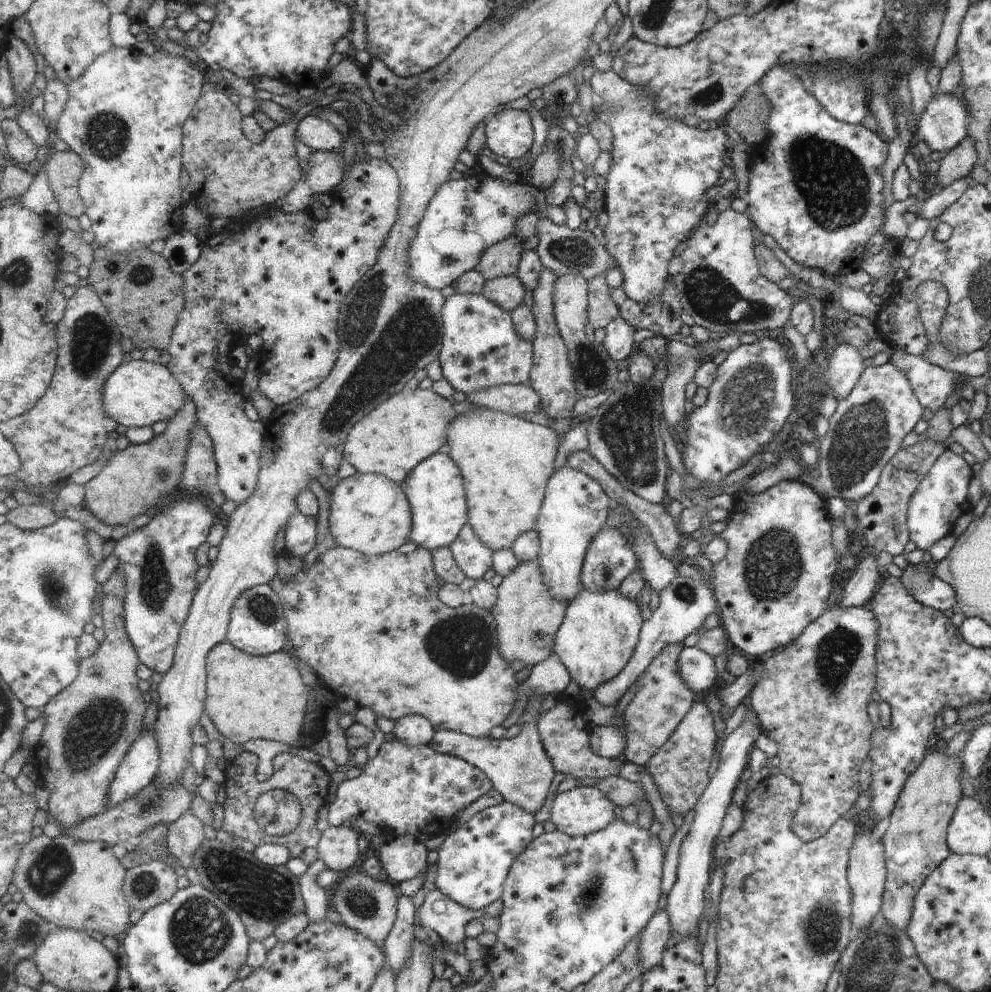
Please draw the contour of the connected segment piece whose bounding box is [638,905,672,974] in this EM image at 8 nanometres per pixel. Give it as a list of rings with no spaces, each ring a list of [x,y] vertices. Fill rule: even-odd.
[[[663,905],[640,936],[638,957],[643,974],[663,962],[663,951],[671,937],[670,918]]]

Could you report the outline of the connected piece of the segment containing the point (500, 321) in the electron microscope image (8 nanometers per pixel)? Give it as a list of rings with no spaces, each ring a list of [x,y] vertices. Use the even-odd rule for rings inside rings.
[[[455,292],[446,300],[443,307],[443,322],[445,336],[440,354],[440,364],[443,378],[447,379],[459,392],[466,396],[497,385],[527,385],[531,371],[534,368],[533,341],[524,339],[514,325],[514,319],[509,311],[490,301],[485,295],[461,294]]]

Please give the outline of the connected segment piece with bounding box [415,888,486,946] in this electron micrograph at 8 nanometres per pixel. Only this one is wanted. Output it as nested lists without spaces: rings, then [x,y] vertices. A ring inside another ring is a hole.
[[[437,888],[424,894],[415,916],[425,930],[434,930],[445,944],[455,946],[466,939],[465,926],[473,918],[483,919],[486,915],[483,909],[467,908]]]

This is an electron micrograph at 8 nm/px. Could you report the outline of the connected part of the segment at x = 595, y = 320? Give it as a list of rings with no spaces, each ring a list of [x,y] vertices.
[[[599,275],[587,282],[587,316],[594,328],[606,327],[616,316],[619,307],[613,300],[613,289],[607,286],[605,275]]]

